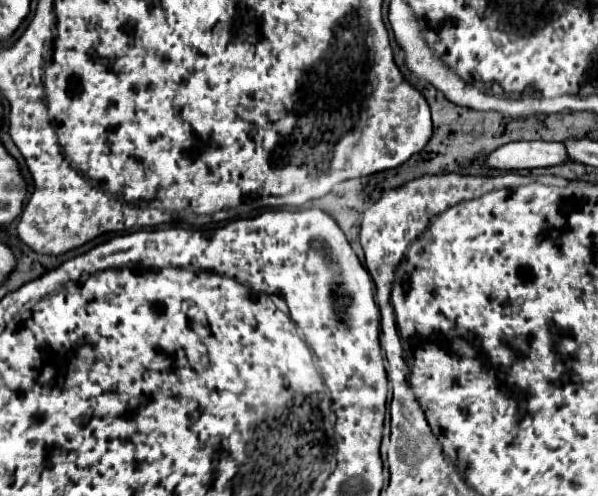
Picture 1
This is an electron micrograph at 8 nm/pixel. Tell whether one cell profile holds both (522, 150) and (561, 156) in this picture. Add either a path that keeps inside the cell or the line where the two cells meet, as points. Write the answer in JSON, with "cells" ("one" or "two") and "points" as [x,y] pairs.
{"cells":"one","points":[[522,152]]}

